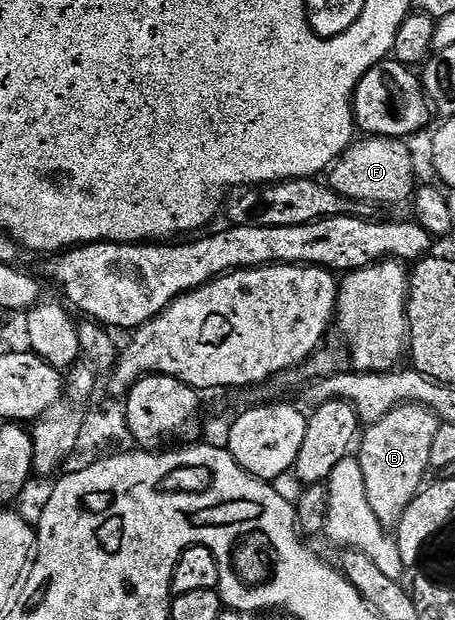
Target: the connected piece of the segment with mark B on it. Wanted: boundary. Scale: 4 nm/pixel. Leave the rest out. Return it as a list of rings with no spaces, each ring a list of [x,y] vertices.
[[[404,404],[391,414],[379,418],[379,422],[368,425],[360,437],[359,459],[367,499],[375,512],[375,518],[386,530],[396,529],[407,506],[426,483],[425,475],[430,475],[431,442],[435,439],[438,423],[436,414],[430,408],[421,404]]]

